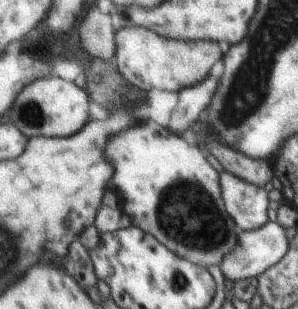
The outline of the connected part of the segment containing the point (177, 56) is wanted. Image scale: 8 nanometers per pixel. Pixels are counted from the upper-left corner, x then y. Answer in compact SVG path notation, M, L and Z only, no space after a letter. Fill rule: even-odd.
M141 26L118 29L116 42L116 67L130 84L146 92L160 90L180 93L203 83L212 67L224 59L220 45L214 41L176 41Z

